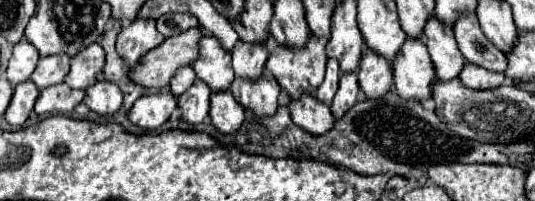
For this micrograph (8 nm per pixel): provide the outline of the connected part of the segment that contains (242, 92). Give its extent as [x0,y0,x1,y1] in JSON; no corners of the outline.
[231,78,279,118]

